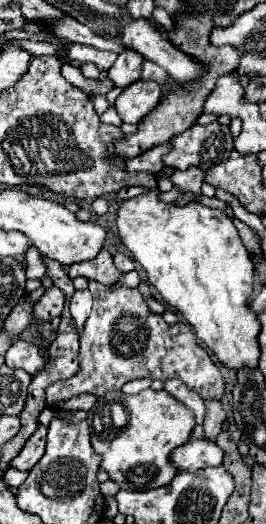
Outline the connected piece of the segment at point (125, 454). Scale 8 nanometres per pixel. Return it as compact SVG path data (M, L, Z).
M142 390L134 396L124 394L110 394L110 402L118 400L126 406L128 412L128 424L126 428L106 428L100 420L100 406L96 404L88 412L88 424L96 432L96 436L90 438L94 444L94 450L102 456L102 468L110 474L110 480L118 482L124 490L154 490L160 486L170 484L170 480L178 474L174 468L170 454L174 448L186 444L192 436L192 430L196 426L194 412L180 404L174 396L170 396L166 390Z

